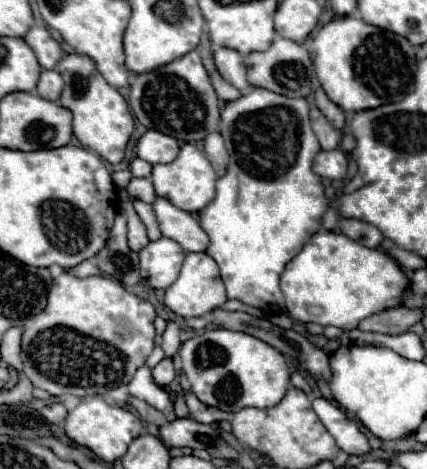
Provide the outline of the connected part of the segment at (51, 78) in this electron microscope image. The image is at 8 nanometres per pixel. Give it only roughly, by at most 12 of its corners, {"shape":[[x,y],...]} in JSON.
{"shape":[[42,71],[36,93],[58,101],[64,81],[58,71]]}

